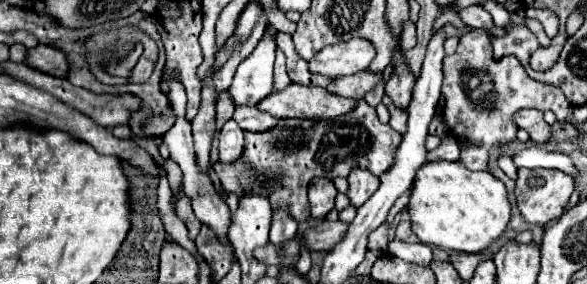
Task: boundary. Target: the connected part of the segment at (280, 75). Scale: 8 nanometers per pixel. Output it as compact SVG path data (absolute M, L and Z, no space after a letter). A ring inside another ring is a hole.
M277 50L277 60L275 60L275 86L273 90L281 90L289 84L289 76L287 76L287 70L285 70L285 54L281 50Z

